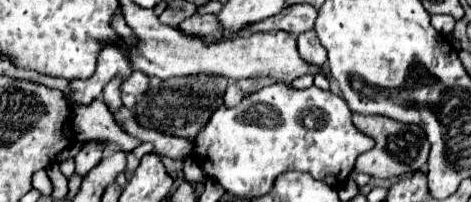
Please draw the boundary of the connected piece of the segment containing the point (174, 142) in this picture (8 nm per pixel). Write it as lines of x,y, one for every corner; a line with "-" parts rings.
119,107
117,111
113,111
113,117
117,121
125,121
125,129
129,135
141,139
141,141
149,141
155,145
157,155
161,157
171,157
171,159
187,159
191,153
191,141
181,139
181,137
171,137
171,135
163,135
163,133
155,133
153,129
143,129
139,127
139,123
133,119
131,111
127,107

